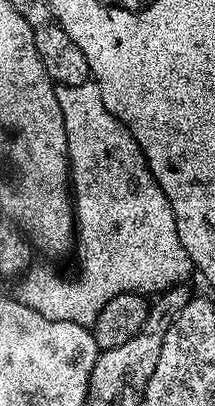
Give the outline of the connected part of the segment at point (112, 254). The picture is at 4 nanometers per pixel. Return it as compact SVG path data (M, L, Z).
M89 82L82 86L56 84L56 97L58 98L58 106L62 110L62 118L66 126L66 138L68 139L70 195L74 201L74 224L78 229L78 244L80 240L80 276L59 276L52 268L33 267L19 281L19 284L21 284L18 299L26 306L38 310L38 314L42 314L51 320L91 326L98 318L98 314L102 314L102 308L106 306L106 302L110 302L110 298L114 298L123 292L139 292L141 294L153 294L152 292L156 292L155 294L163 294L168 289L176 287L177 284L187 281L189 279L187 276L193 275L194 269L191 258L186 254L186 250L182 246L182 238L178 238L178 226L174 218L172 203L166 198L162 186L158 186L154 174L148 168L148 159L146 159L143 150L138 146L138 142L130 134L128 127L114 114L110 114L110 110L106 110L106 102L102 102L102 94L95 83Z

